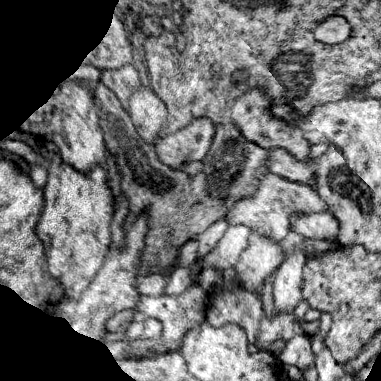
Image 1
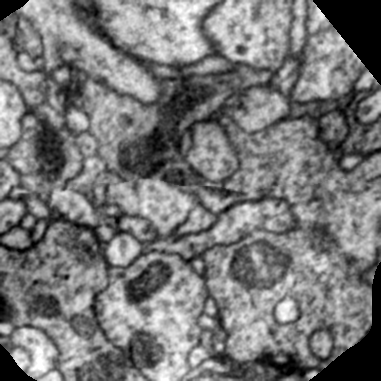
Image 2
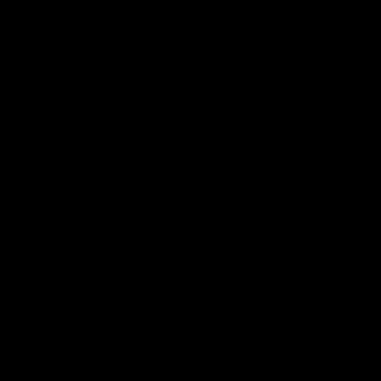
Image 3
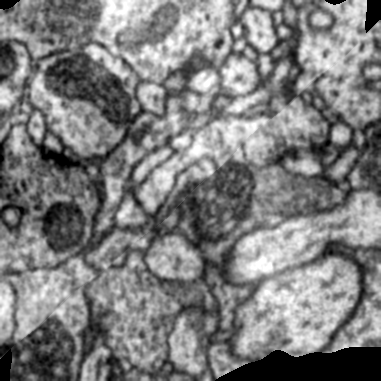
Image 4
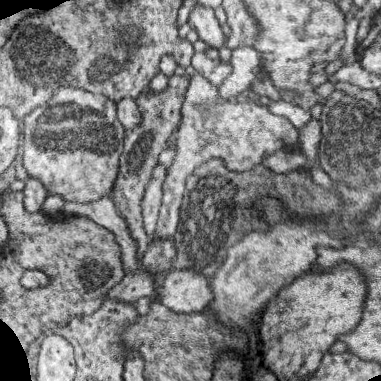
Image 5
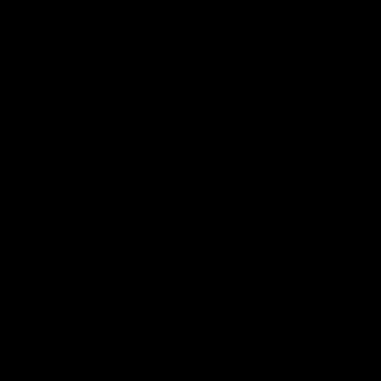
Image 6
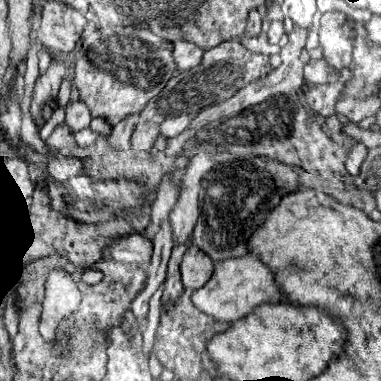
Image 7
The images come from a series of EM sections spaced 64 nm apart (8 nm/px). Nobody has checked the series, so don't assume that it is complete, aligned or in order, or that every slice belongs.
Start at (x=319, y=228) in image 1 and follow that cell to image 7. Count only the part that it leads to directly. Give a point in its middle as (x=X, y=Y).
(x=189, y=55)

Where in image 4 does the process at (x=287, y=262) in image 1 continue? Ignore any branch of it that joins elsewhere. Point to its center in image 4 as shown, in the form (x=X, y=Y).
(x=240, y=76)

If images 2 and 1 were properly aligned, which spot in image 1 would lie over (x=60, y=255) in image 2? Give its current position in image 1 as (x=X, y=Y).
(x=334, y=292)

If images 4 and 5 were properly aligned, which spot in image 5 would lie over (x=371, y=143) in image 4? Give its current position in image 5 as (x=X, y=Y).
(x=333, y=124)

